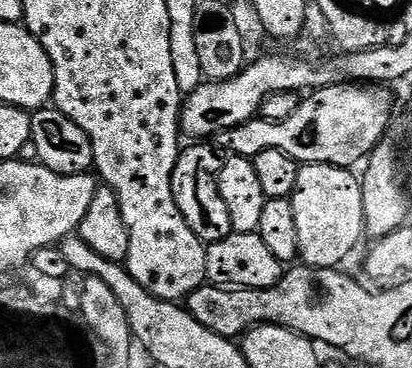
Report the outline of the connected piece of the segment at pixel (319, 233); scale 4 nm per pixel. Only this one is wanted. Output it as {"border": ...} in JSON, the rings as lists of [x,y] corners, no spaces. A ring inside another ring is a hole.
{"border":[[[303,164],[300,167],[300,178],[296,178],[296,190],[294,195],[290,197],[290,205],[292,210],[296,210],[296,238],[298,239],[298,255],[303,265],[312,268],[338,268],[341,260],[357,246],[361,240],[364,240],[364,202],[362,201],[362,185],[357,175],[353,176],[353,171],[338,168],[335,164]]]}

